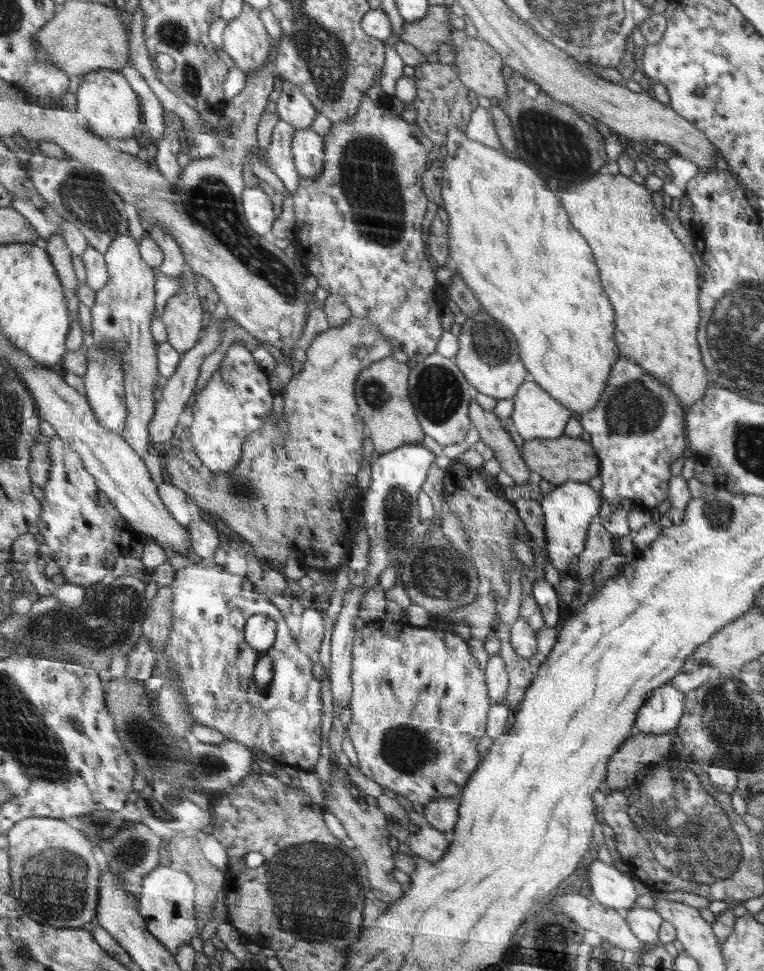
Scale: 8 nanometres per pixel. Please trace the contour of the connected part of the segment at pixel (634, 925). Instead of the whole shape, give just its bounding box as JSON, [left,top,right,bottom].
[624,904,663,944]

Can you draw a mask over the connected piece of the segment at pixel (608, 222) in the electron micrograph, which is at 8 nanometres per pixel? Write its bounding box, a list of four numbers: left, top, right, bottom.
[560,171,709,407]

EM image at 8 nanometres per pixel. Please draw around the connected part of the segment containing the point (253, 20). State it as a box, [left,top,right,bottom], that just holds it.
[225,3,275,76]

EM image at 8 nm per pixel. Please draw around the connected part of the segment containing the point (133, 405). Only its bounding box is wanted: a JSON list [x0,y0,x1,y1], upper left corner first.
[92,231,164,457]

